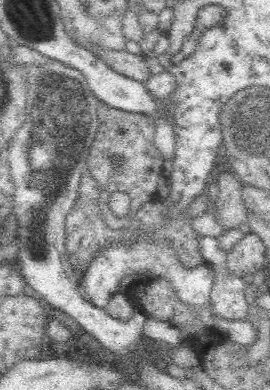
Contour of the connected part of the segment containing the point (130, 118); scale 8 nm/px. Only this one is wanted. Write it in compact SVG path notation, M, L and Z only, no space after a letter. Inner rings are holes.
M113 107L108 109L105 124L98 125L95 139L88 151L86 169L89 170L91 177L95 179L97 187L99 187L98 205L102 218L113 230L115 228L117 231L124 230L119 226L130 227L131 222L140 211L140 206L147 201L152 201L155 195L153 190L157 189L157 176L160 176L161 164L164 162L161 152L155 148L155 130L156 125L153 124L149 115L127 112ZM116 159L123 159L121 166L115 166ZM143 180L145 180L145 184L141 186ZM117 190L127 192L127 195L131 197L131 210L129 210L129 216L125 216L125 218L117 218L109 208L109 198Z

